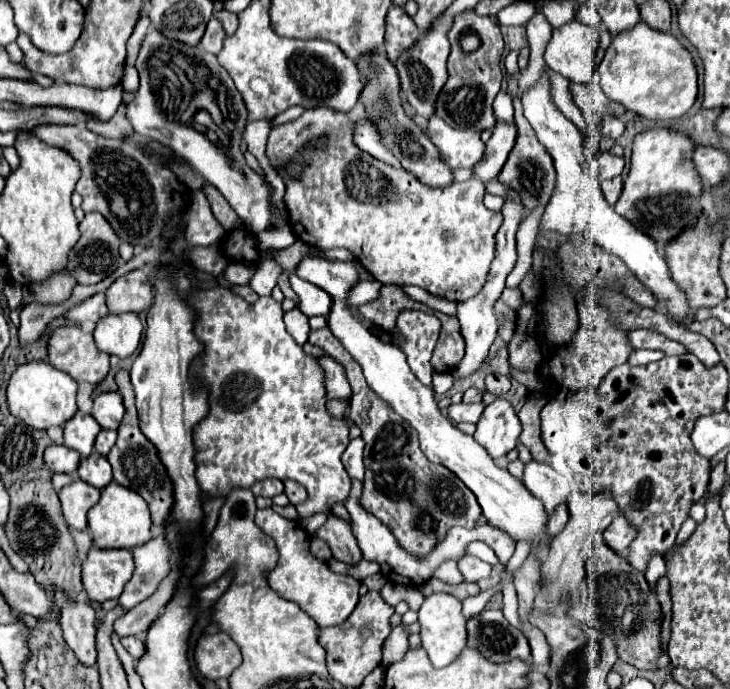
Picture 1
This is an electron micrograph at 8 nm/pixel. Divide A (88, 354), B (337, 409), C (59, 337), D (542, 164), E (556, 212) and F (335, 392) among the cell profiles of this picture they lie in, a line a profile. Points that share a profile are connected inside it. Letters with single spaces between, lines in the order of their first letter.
A C
B
D
E
F

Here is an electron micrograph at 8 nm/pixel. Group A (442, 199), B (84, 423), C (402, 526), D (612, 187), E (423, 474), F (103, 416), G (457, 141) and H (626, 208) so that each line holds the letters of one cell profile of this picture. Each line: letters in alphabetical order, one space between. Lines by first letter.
A
B
C E
D
F
G
H

